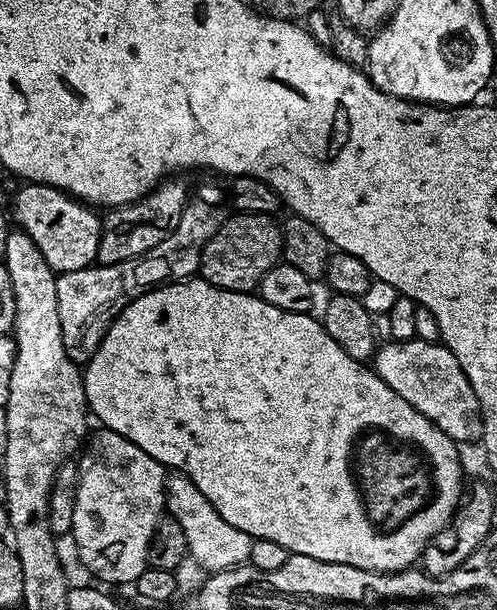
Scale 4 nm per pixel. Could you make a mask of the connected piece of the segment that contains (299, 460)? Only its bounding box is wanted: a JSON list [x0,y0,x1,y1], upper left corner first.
[84,276,463,574]

